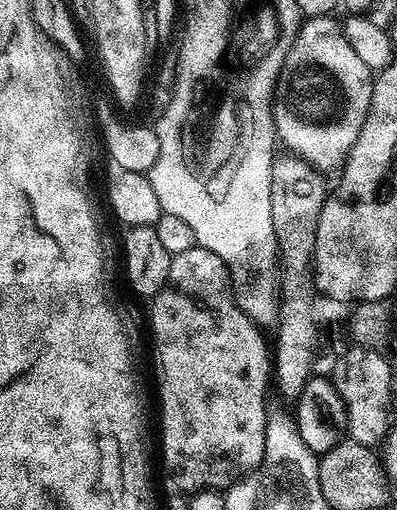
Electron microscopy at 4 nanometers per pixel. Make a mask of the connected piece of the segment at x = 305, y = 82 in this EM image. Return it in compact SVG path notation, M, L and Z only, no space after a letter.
M333 17L324 18L306 18L302 25L298 28L298 34L292 40L292 48L288 48L288 56L284 56L284 64L280 68L280 76L274 85L274 96L272 99L272 109L274 112L274 132L279 143L282 142L287 146L289 153L296 159L302 159L309 166L313 166L319 172L327 172L326 170L341 171L346 165L347 158L351 150L357 144L358 137L366 124L366 117L370 112L372 104L372 88L374 87L375 71L368 68L368 64L364 64L364 60L360 60L360 56L356 56L356 51L352 48L352 44L348 44L348 40L342 35L342 27Z

